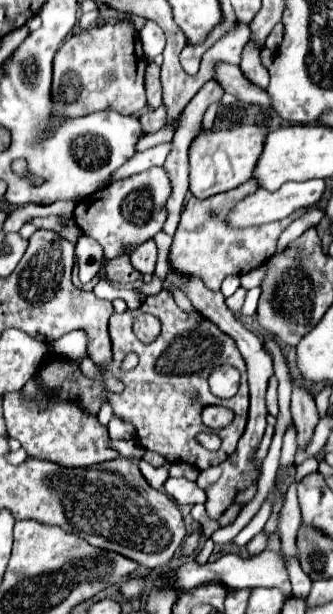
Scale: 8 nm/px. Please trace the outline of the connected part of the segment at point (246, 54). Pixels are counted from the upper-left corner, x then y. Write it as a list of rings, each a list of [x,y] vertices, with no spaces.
[[[248,41],[242,49],[242,61],[240,61],[240,69],[244,71],[244,75],[256,83],[258,87],[268,87],[268,69],[262,65],[260,61],[260,47],[254,41]]]

